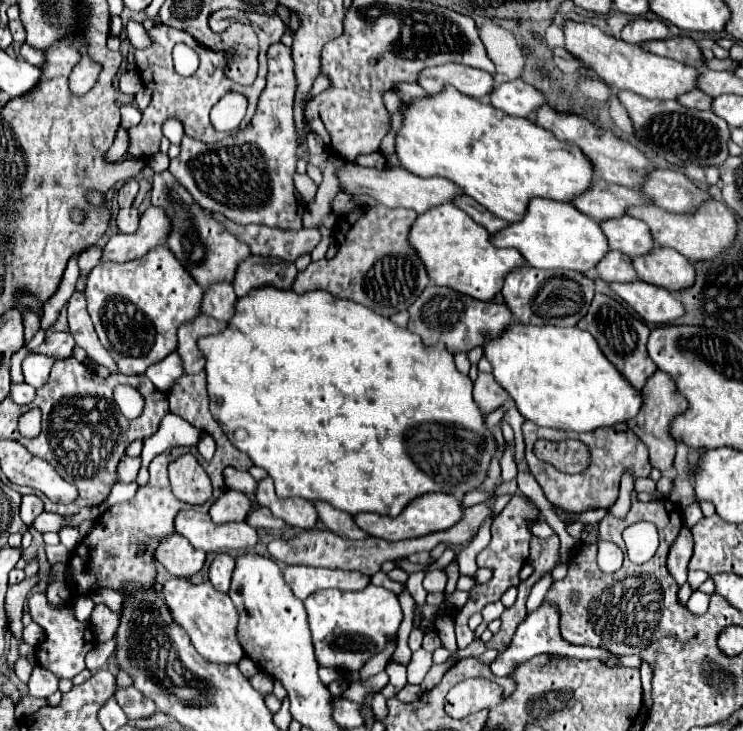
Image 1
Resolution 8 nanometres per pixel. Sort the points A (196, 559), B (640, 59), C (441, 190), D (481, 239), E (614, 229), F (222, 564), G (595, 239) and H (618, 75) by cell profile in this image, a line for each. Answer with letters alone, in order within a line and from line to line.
A
B H
C
D
E
F
G

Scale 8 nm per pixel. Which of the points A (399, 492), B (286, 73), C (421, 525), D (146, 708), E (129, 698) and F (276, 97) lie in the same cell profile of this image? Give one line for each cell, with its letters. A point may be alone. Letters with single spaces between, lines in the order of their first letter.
A
B F
C
D E

